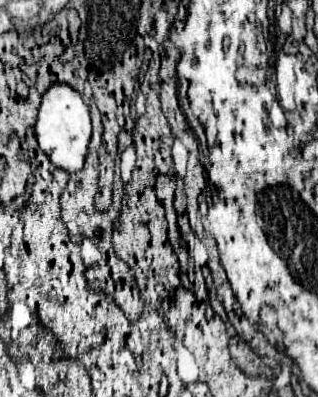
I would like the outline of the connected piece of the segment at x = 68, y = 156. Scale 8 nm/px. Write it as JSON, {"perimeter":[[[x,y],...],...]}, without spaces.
{"perimeter":[[[53,82],[41,98],[39,118],[35,124],[35,134],[41,150],[51,158],[51,162],[67,172],[77,172],[83,166],[87,144],[91,138],[91,118],[89,106],[83,102],[81,94],[69,84]]]}

